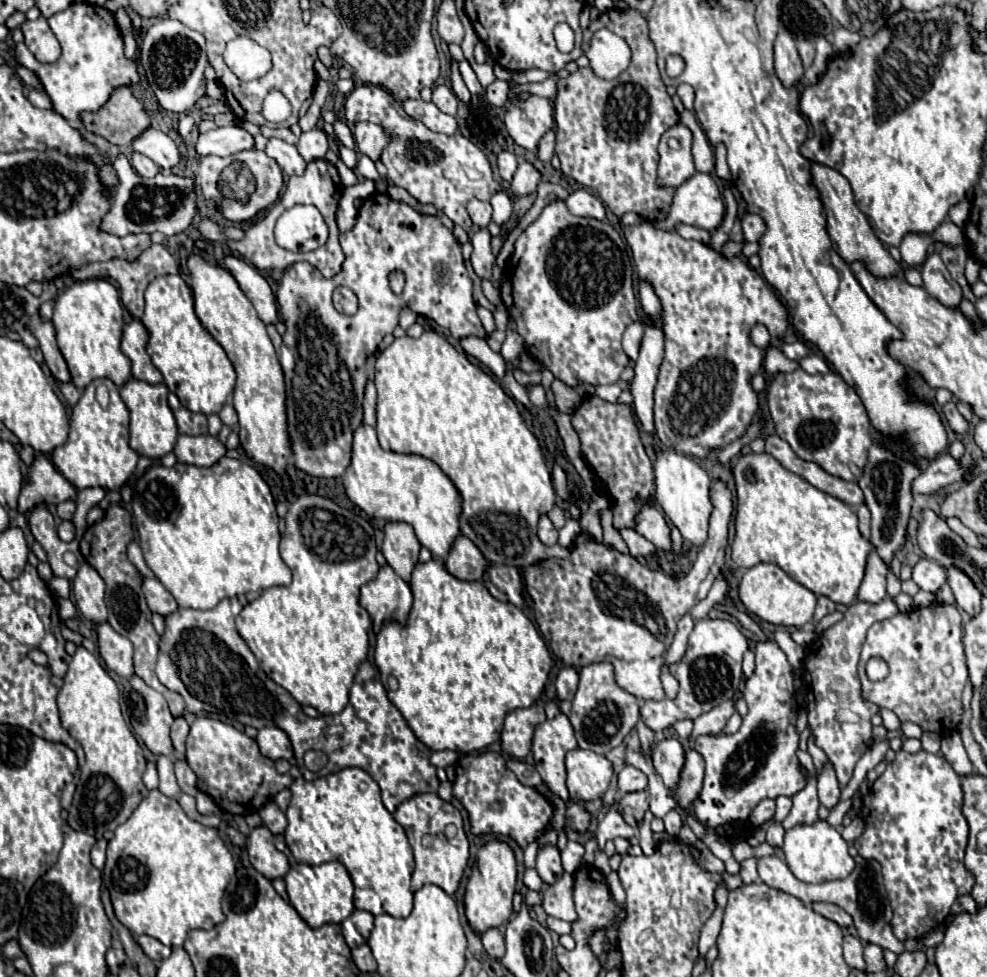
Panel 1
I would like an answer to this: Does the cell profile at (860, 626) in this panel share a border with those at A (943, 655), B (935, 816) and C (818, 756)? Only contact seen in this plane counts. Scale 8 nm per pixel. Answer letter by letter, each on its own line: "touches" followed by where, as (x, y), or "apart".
A: touches (859, 658)
B: apart
C: touches (819, 747)

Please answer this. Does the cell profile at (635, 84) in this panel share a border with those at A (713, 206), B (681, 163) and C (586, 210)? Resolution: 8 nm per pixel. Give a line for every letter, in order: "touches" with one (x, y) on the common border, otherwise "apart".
A: touches (668, 211)
B: touches (658, 156)
C: touches (595, 195)

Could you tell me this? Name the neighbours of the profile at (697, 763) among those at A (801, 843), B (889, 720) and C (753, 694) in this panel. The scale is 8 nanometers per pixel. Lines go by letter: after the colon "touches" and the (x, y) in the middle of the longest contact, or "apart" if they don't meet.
A: apart
B: apart
C: touches (703, 774)

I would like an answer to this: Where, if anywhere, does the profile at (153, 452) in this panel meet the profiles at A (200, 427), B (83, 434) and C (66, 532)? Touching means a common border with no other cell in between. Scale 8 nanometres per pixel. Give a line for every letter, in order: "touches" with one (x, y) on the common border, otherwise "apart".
A: touches (172, 413)
B: touches (128, 423)
C: apart

